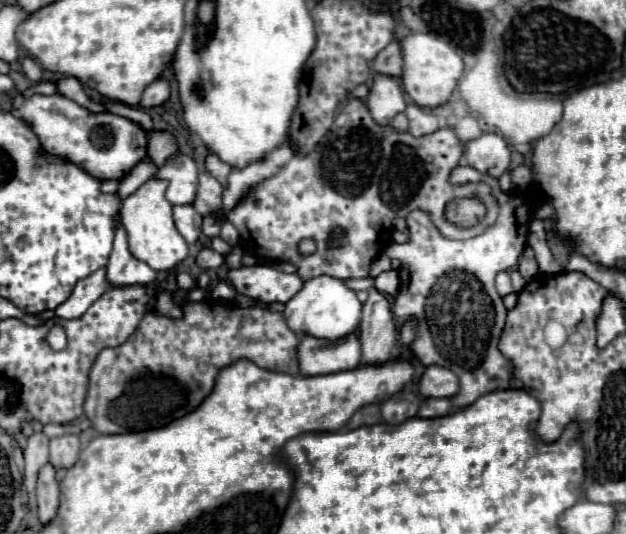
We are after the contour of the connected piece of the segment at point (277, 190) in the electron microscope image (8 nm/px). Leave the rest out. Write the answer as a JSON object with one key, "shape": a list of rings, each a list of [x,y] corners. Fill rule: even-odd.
{"shape":[[[351,100],[349,122],[333,128],[337,130],[331,130],[309,156],[293,156],[277,176],[251,188],[251,192],[227,214],[227,222],[241,234],[245,252],[259,258],[289,262],[303,280],[321,274],[343,280],[365,278],[369,276],[369,264],[391,240],[391,222],[397,216],[405,218],[413,210],[423,210],[431,216],[431,222],[439,228],[441,236],[447,236],[449,240],[473,238],[495,224],[499,204],[487,184],[467,182],[459,186],[449,182],[451,170],[461,164],[465,152],[465,142],[461,142],[451,128],[441,128],[431,136],[421,138],[415,138],[409,132],[399,134],[391,126],[375,124],[367,106],[359,100]],[[381,190],[385,190],[385,196],[381,196]],[[469,194],[477,194],[485,202],[487,216],[481,224],[461,230],[445,222],[443,210],[449,200]],[[337,228],[347,232],[345,246],[329,248],[327,238]],[[253,238],[273,238],[279,242],[273,242],[277,246],[269,246],[269,252],[253,252],[253,248],[257,248]],[[305,238],[313,238],[317,244],[317,250],[311,256],[301,256],[297,252],[299,242]]]}

